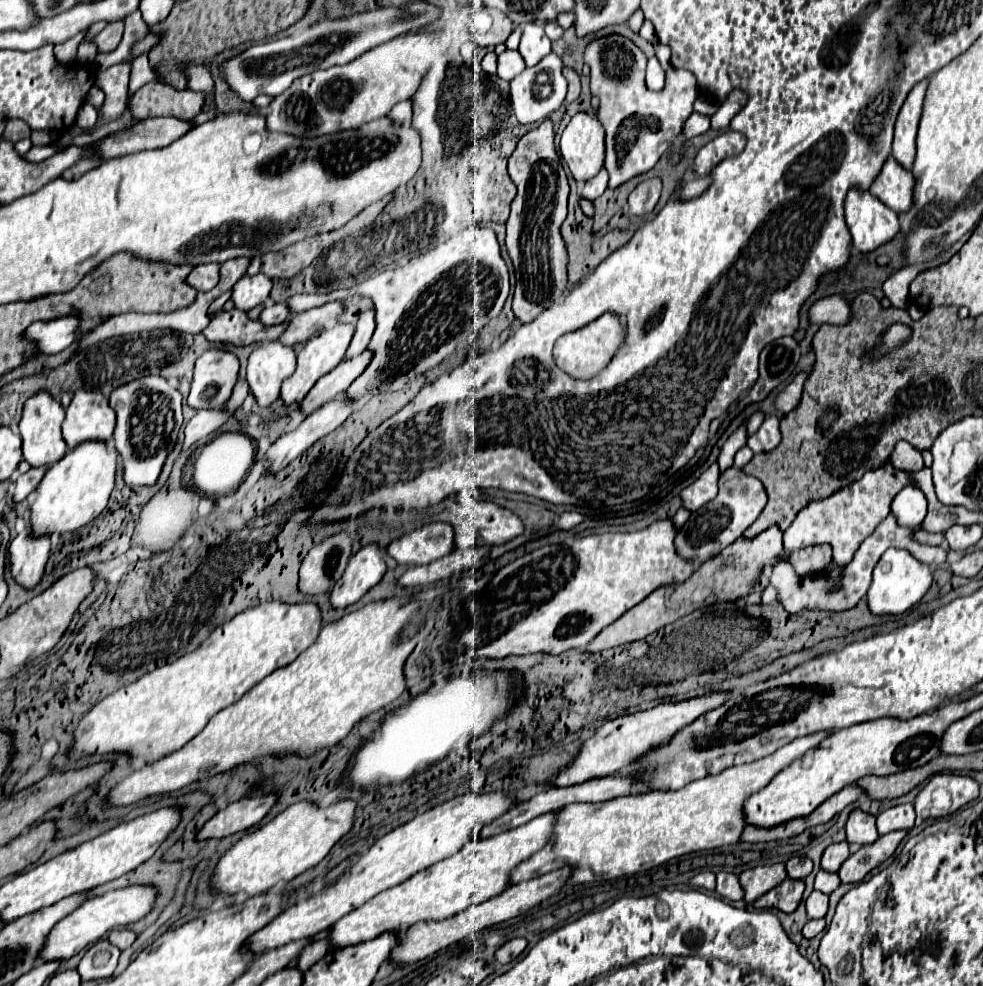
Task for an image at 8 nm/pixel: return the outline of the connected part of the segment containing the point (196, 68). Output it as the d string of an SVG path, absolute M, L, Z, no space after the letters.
M186 65L184 67L184 73L188 77L188 89L198 89L198 91L204 91L206 93L206 107L204 111L212 109L214 107L214 81L210 77L210 71L204 69L202 65Z

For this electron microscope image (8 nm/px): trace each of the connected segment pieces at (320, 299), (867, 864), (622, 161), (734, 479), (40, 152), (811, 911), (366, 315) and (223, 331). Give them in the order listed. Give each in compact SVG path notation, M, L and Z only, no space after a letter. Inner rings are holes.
M328 293L328 295L294 295L294 297L290 297L290 301L288 301L288 307L290 307L290 311L292 313L300 313L300 311L308 311L308 309L312 309L312 307L318 307L318 305L322 305L322 303L326 303L326 301L340 301L342 297L334 297L332 293Z
M892 831L888 835L878 837L876 843L860 847L854 855L850 855L840 871L838 877L842 883L860 883L872 869L882 865L898 847L898 843L906 837L908 831Z
M610 35L610 37L592 41L586 47L584 61L586 61L586 65L590 65L592 93L600 97L598 119L600 119L602 127L606 129L606 163L604 163L604 167L610 175L608 187L614 189L614 187L620 187L622 183L630 181L632 177L650 171L658 163L658 159L670 149L674 139L680 135L686 119L692 115L692 105L698 97L698 83L692 73L674 73L674 75L670 75L670 79L666 81L662 91L648 91L646 83L644 83L644 73L646 73L644 53L632 41L618 37L618 35Z
M730 467L728 471L724 471L720 475L718 487L720 487L720 491L714 497L714 501L710 501L708 505L704 505L696 513L692 513L690 519L686 521L686 525L676 535L676 551L680 553L680 557L684 557L688 561L702 563L702 561L718 555L728 545L732 545L758 519L758 515L762 513L762 509L768 501L762 483L756 477L750 477L736 467Z
M44 145L44 147L32 147L26 155L22 155L26 161L32 161L32 163L40 163L48 157L52 157L56 153L56 149L52 145Z
M812 891L812 895L806 899L806 911L808 911L808 919L822 919L828 911L828 895L820 891Z
M368 309L368 311L360 313L360 319L356 323L356 333L354 333L352 343L350 343L348 351L346 351L346 359L356 357L358 353L364 351L364 347L368 347L368 341L370 341L372 333L374 333L374 325L376 325L374 323L374 309Z
M220 311L210 325L202 331L202 335L210 343L230 343L230 345L250 345L258 341L272 341L276 339L288 323L266 327L262 323L254 323L244 311Z

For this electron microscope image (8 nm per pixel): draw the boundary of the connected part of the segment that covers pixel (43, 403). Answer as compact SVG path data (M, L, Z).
M40 391L26 401L20 421L20 435L22 435L24 461L28 461L30 467L50 467L66 455L66 443L62 439L62 421L64 421L64 409L58 401L50 397L50 393Z

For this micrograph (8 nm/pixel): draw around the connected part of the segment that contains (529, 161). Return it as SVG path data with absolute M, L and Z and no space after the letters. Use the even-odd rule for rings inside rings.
M550 119L542 121L520 139L516 151L508 159L508 173L518 189L506 221L506 247L516 271L512 311L520 323L528 323L558 301L566 289L566 245L560 237L560 225L566 219L570 187L554 149Z

